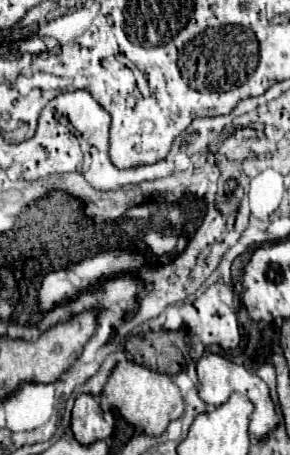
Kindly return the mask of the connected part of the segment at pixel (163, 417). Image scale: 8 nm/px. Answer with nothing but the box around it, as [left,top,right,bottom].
[100,360,184,436]

